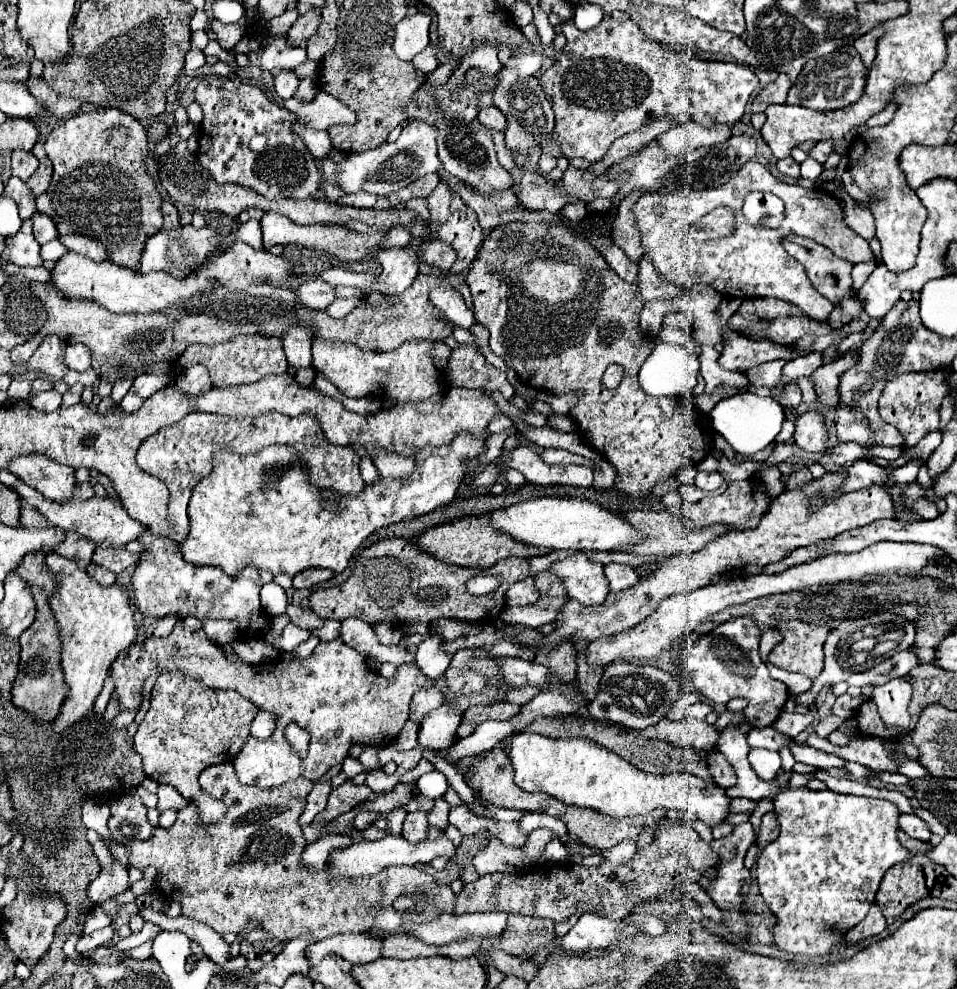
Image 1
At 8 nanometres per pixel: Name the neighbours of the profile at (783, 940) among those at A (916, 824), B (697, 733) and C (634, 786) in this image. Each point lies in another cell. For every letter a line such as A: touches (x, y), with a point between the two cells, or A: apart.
A: touches (897, 821)
B: touches (717, 740)
C: touches (727, 794)

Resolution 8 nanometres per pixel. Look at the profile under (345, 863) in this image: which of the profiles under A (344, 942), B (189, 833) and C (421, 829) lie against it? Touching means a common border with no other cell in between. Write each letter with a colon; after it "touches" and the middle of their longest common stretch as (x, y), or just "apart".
A: apart
B: touches (365, 875)
C: touches (410, 841)

